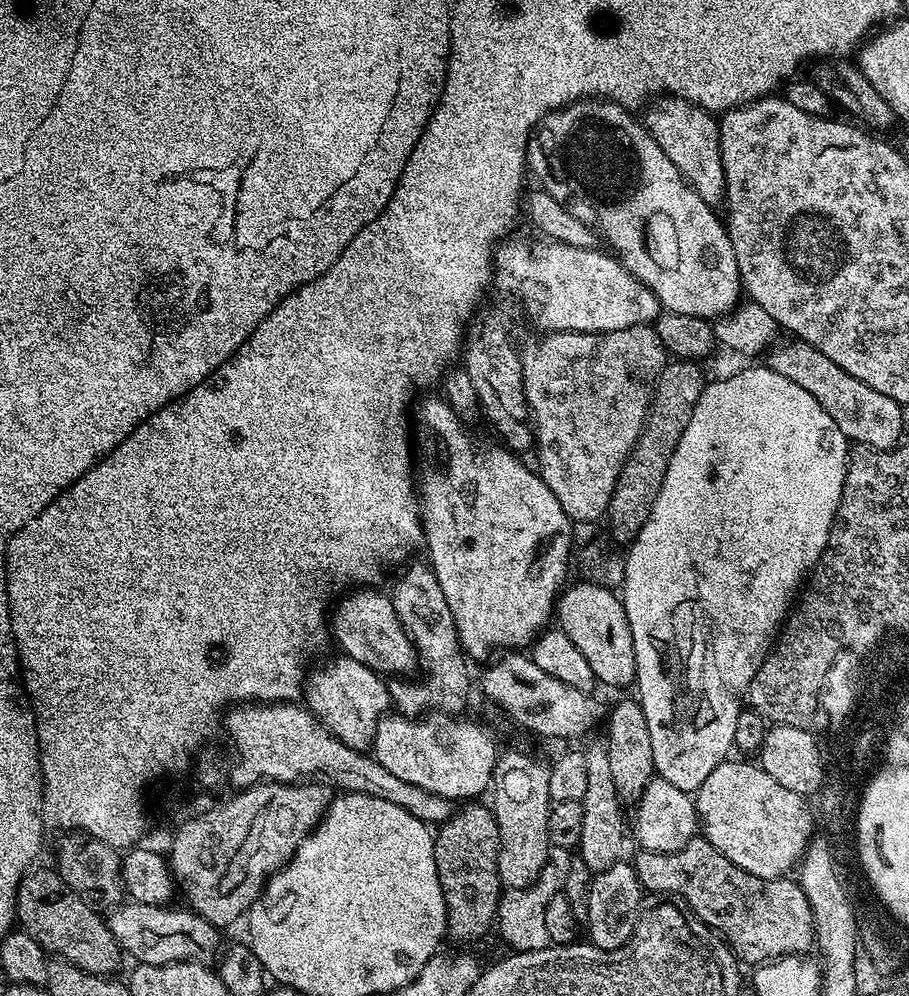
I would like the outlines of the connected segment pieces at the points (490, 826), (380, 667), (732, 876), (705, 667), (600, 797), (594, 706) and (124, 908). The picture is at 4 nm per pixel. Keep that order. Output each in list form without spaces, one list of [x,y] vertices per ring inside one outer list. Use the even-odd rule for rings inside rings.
[[[480,802],[465,803],[439,825],[433,840],[435,868],[448,911],[447,935],[456,940],[476,940],[491,924],[493,927],[502,895],[497,870],[499,828],[494,815],[487,805],[482,806]]]
[[[356,590],[353,596],[348,596],[336,608],[336,613],[330,616],[330,636],[341,653],[354,662],[362,662],[367,668],[377,674],[389,672],[389,677],[404,678],[418,668],[416,648],[412,639],[406,634],[402,622],[394,610],[391,599],[376,590]]]
[[[693,838],[686,842],[686,846],[682,846],[673,852],[645,852],[637,851],[636,860],[634,859],[634,867],[636,869],[637,878],[640,879],[640,887],[645,893],[656,892],[652,894],[663,894],[665,896],[679,896],[681,900],[688,903],[688,909],[695,914],[698,919],[703,920],[709,928],[715,930],[726,941],[729,948],[736,953],[737,957],[745,965],[759,966],[769,960],[779,960],[782,956],[794,956],[797,954],[807,953],[808,947],[813,947],[816,938],[816,922],[812,917],[810,910],[810,902],[806,898],[806,894],[801,890],[799,883],[792,878],[781,878],[779,880],[767,880],[766,878],[758,878],[758,874],[750,874],[746,870],[742,870],[742,866],[734,866],[734,862],[730,862],[730,858],[726,858],[719,850],[716,849],[708,840],[703,838]]]
[[[744,368],[725,380],[705,383],[704,393],[694,406],[694,415],[690,417],[690,426],[686,426],[678,446],[674,446],[674,458],[670,458],[670,467],[666,470],[666,479],[662,490],[658,490],[658,502],[650,510],[650,518],[642,530],[638,530],[635,540],[627,545],[624,556],[624,583],[622,599],[626,618],[630,622],[630,634],[634,638],[634,662],[638,699],[642,714],[646,714],[646,726],[650,726],[650,747],[654,750],[655,775],[678,786],[678,790],[695,794],[710,778],[710,770],[718,767],[722,761],[729,759],[734,748],[734,726],[738,718],[754,674],[771,652],[773,643],[781,631],[782,625],[805,583],[806,577],[820,560],[828,544],[828,535],[832,523],[836,521],[836,511],[842,498],[844,479],[848,473],[850,441],[844,437],[842,430],[834,426],[834,418],[818,406],[818,401],[802,386],[794,386],[790,378],[782,378],[773,368]]]
[[[594,746],[585,751],[587,762],[587,784],[586,793],[581,800],[580,819],[580,840],[578,846],[578,856],[586,864],[591,873],[602,872],[617,863],[623,857],[624,850],[624,828],[626,832],[626,820],[622,816],[623,803],[617,794],[617,787],[614,786],[613,775],[610,771],[610,762],[607,749],[603,746]]]
[[[512,650],[501,656],[504,657],[493,659],[481,674],[480,688],[514,723],[536,736],[553,736],[556,740],[584,736],[599,720],[601,723],[606,708],[595,700],[595,695],[574,690],[574,686],[566,686],[566,682],[558,682],[558,678],[550,678],[546,670],[538,670],[531,655]]]
[[[121,902],[111,909],[106,916],[108,929],[120,945],[121,953],[128,955],[129,952],[133,961],[142,964],[177,964],[187,960],[208,962],[212,955],[215,957],[221,947],[221,933],[216,925],[206,922],[206,918],[197,912],[172,907]]]

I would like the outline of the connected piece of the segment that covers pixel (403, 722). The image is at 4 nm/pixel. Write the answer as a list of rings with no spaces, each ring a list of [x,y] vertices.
[[[444,710],[433,711],[433,716],[429,714],[421,715],[419,718],[413,718],[403,714],[385,714],[380,717],[376,733],[372,739],[372,747],[370,749],[371,755],[375,756],[376,761],[382,766],[386,766],[386,770],[390,770],[390,774],[395,774],[396,777],[402,778],[402,782],[410,782],[410,786],[422,786],[422,790],[430,790],[430,794],[438,794],[444,800],[453,802],[468,802],[473,798],[480,798],[480,795],[489,791],[492,783],[492,776],[495,773],[496,760],[498,757],[498,747],[492,741],[491,736],[487,730],[480,724],[475,724],[472,720],[459,720],[461,717],[456,714],[449,714]]]

